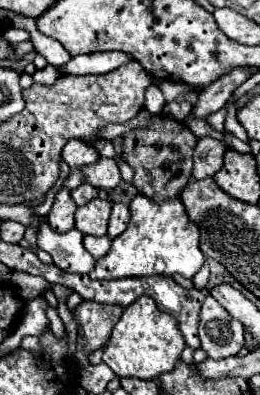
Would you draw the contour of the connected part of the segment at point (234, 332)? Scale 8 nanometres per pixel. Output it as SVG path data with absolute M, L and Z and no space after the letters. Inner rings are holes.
M207 295L199 313L199 339L207 357L225 359L243 347L243 325Z

